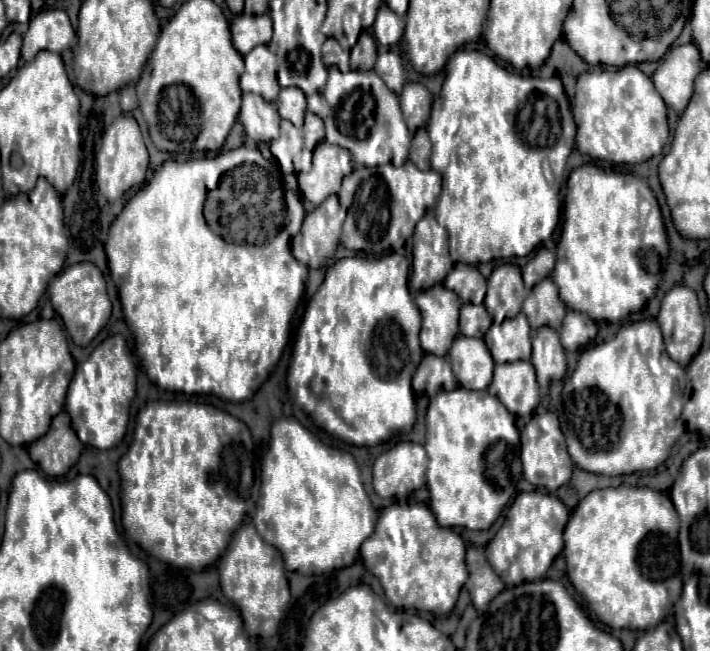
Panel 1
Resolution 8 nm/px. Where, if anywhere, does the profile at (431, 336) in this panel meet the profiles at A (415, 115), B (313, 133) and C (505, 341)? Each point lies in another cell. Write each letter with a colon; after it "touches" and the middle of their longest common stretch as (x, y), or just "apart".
A: apart
B: apart
C: apart

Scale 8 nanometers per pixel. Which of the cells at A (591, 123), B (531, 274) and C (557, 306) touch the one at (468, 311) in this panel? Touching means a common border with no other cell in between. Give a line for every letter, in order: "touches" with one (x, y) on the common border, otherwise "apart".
A: apart
B: apart
C: apart

